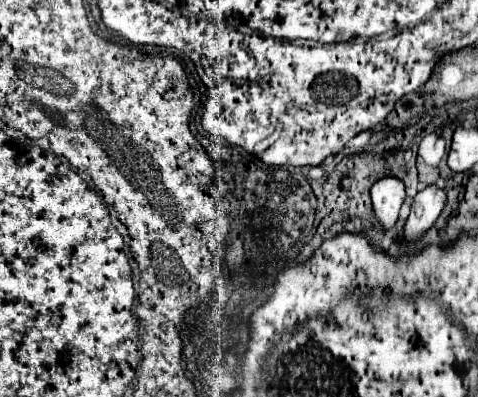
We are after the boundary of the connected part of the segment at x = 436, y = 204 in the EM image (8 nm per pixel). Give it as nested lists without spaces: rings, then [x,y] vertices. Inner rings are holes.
[[[433,184],[423,188],[415,196],[411,214],[405,222],[405,228],[403,228],[405,242],[409,244],[419,242],[427,234],[427,230],[433,226],[433,222],[439,218],[443,206],[445,206],[445,192],[439,186]]]

